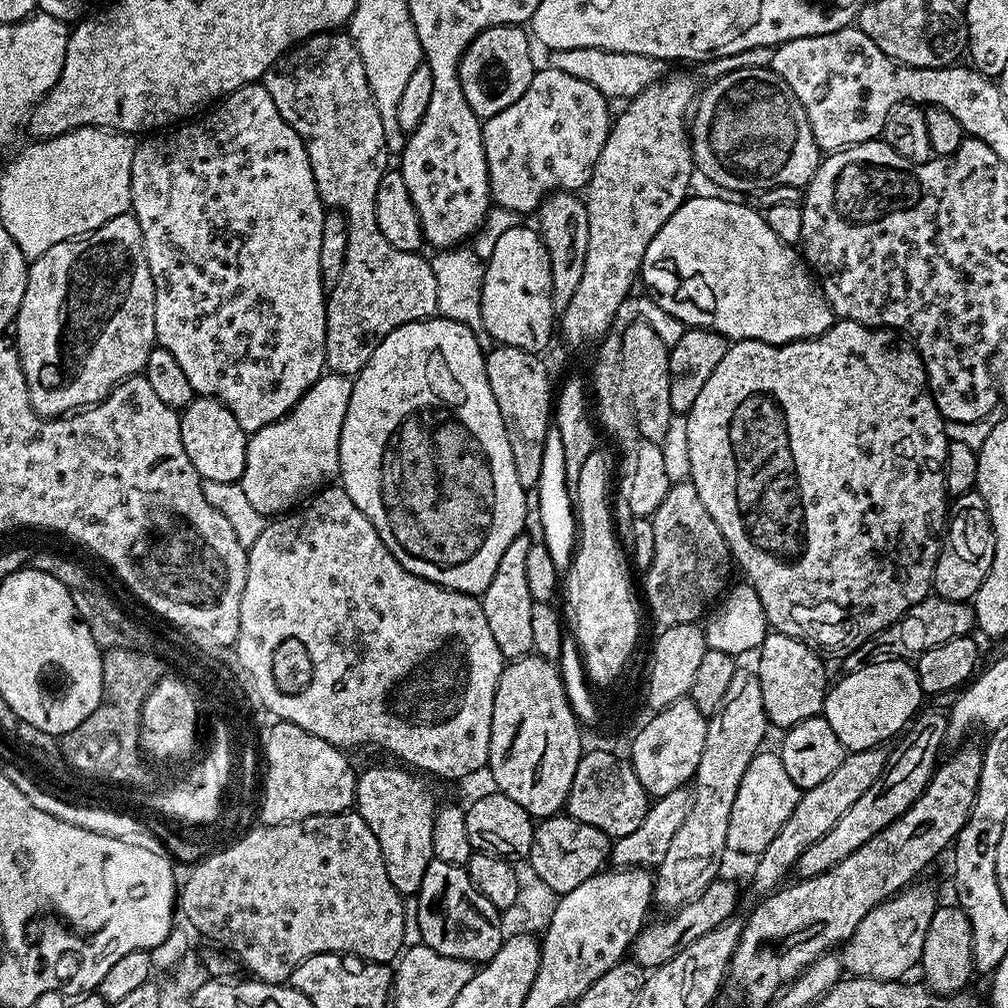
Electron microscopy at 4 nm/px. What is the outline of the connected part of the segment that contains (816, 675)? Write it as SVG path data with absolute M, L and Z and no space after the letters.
M769 631L760 644L756 658L754 671L762 686L762 706L769 725L776 727L777 724L780 730L787 730L806 718L823 713L824 697L828 694L830 679L817 649L808 647L798 638Z

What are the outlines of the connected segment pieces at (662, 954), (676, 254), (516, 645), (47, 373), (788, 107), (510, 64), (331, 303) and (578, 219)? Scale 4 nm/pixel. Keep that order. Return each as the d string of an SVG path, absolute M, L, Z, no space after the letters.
M717 878L701 896L694 898L689 904L683 904L681 908L675 909L671 914L665 915L668 916L665 920L654 921L655 919L653 919L651 922L645 923L632 943L631 959L635 960L637 964L641 964L646 970L662 966L666 962L670 962L670 958L674 958L674 954L678 954L678 950L690 946L690 942L694 942L694 938L700 938L702 934L706 934L706 930L714 930L714 926L722 926L722 922L737 915L737 912L735 886L728 880Z
M696 196L684 201L680 209L667 220L662 226L662 230L658 230L658 234L654 234L654 238L650 242L650 246L646 246L646 254L644 261L640 267L639 279L644 280L644 284L649 288L651 299L658 302L658 306L662 306L662 310L666 310L666 314L674 314L674 318L678 318L685 326L690 328L709 328L718 334L725 336L730 342L737 340L757 340L758 342L766 342L767 344L789 344L795 340L813 340L815 336L821 336L826 330L830 330L834 323L834 313L832 307L828 305L828 299L824 297L824 292L820 289L820 285L813 273L810 271L803 255L793 245L782 242L778 238L778 234L774 234L774 230L770 230L770 226L766 226L763 215L755 208L749 207L747 203L739 204L739 199L725 198L720 196Z
M521 534L506 546L506 554L502 554L502 562L498 562L498 570L494 570L494 578L490 586L482 593L482 603L486 614L486 623L490 625L490 634L494 634L494 642L498 642L498 650L504 655L505 661L521 660L523 656L532 652L534 634L530 627L530 610L533 598L530 594L530 585L526 582L526 554L530 551L533 541L527 535Z
M125 214L116 216L110 222L98 226L94 231L74 240L58 242L50 246L37 260L31 261L28 265L28 281L26 282L26 294L22 294L20 309L14 321L14 347L26 378L28 387L28 401L32 403L32 409L45 418L59 418L69 415L77 410L92 407L105 400L113 388L130 377L143 373L146 366L146 358L150 358L156 343L156 323L154 322L154 282L150 274L150 266L146 262L144 243L142 242L142 230L138 226L135 216Z
M771 67L734 70L705 83L690 116L690 139L695 171L710 183L725 188L720 190L728 194L751 194L776 186L803 189L812 181L822 159L822 150L810 130L802 102L798 102L794 90Z
M510 24L487 28L472 39L460 60L460 85L476 116L487 118L498 114L526 94L526 86L530 86L532 76L538 70L537 65L532 65L531 47L529 33L523 27Z
M344 30L319 32L309 40L304 40L279 56L266 69L262 83L270 98L274 98L278 114L282 114L285 122L302 138L320 200L329 209L343 212L346 218L346 266L342 266L342 278L338 278L338 286L331 288L326 296L328 309L324 363L329 373L354 378L364 369L366 362L370 362L374 350L378 350L386 334L398 330L398 326L437 315L438 282L434 278L431 263L423 260L423 255L394 250L394 246L382 238L382 230L378 230L376 195L378 182L382 182L385 172L390 168L390 149L388 139L384 136L380 111L372 97L362 54L355 39L346 33Z
M559 191L547 196L538 209L538 231L550 258L550 294L553 313L559 314L570 306L570 298L578 291L582 270L586 266L586 246L590 242L590 222L587 203L577 193Z

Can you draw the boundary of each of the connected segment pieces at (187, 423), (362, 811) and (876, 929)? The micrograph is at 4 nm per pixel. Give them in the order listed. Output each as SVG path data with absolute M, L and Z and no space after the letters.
M197 398L183 409L180 418L182 446L200 475L201 481L237 483L246 466L247 444L249 433L238 426L238 418L219 400Z
M396 767L400 768L368 768L365 772L361 771L356 777L354 808L364 819L366 826L370 826L370 834L374 834L374 838L378 838L378 846L382 850L382 858L386 862L386 874L390 878L390 882L400 891L401 896L407 897L419 891L426 866L433 859L432 831L434 830L438 801L436 801L435 794L428 789L427 782L419 780L419 778L424 778L407 767Z
M909 886L884 900L858 922L854 934L842 948L842 964L851 975L898 980L919 965L922 946L926 946L926 930L930 930L930 918L936 913L938 901L930 889L916 887Z

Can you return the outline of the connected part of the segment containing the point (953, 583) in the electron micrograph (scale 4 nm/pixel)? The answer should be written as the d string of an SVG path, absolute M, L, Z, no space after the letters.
M975 491L955 497L954 508L942 536L940 553L932 575L932 586L937 596L968 602L975 597L994 562L996 539L986 502Z

